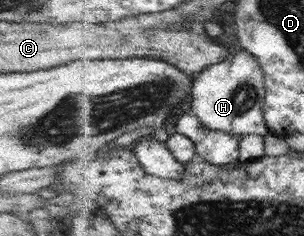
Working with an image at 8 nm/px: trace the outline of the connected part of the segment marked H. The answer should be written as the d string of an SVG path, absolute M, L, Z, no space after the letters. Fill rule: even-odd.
M236 47L224 62L194 76L192 113L212 130L226 131L241 138L270 135L264 111L267 94L266 71L247 48Z

